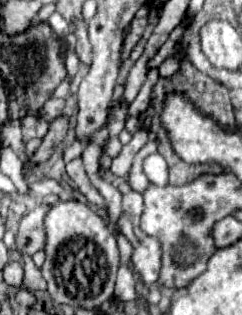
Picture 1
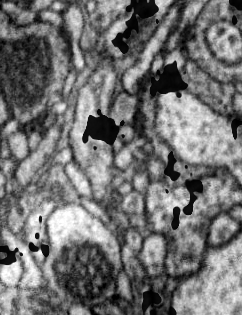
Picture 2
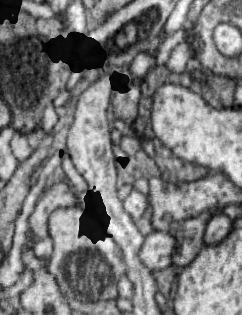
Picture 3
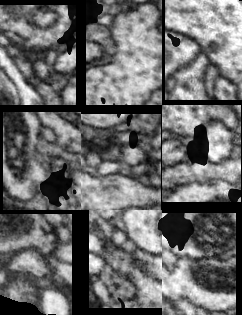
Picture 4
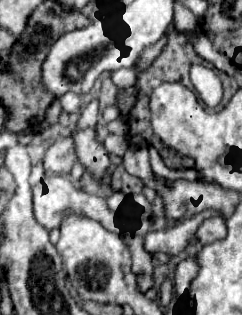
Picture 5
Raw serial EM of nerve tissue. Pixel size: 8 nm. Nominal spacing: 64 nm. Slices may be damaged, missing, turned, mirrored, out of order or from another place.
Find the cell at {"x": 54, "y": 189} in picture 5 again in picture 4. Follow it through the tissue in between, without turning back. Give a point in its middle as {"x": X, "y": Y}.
{"x": 141, "y": 221}

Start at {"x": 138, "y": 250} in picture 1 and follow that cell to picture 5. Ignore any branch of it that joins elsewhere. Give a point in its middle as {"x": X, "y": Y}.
{"x": 173, "y": 241}

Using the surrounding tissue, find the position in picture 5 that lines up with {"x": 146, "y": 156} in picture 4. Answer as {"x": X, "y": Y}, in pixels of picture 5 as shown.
{"x": 140, "y": 179}

